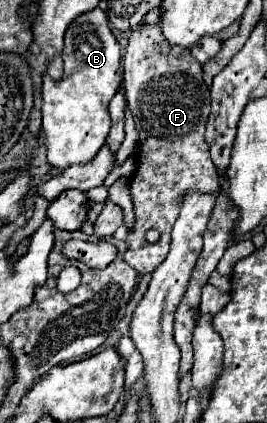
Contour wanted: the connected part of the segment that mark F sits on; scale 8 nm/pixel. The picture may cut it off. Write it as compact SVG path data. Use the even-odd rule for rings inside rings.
M139 25L131 33L123 71L127 105L141 137L137 169L131 179L135 231L127 235L129 249L125 261L139 274L147 274L155 271L169 252L171 231L179 217L183 195L189 189L203 193L219 189L219 175L203 139L211 99L209 87L201 77L201 65L191 57L189 49L171 45L159 25ZM149 229L161 233L159 243L151 245L145 241Z

